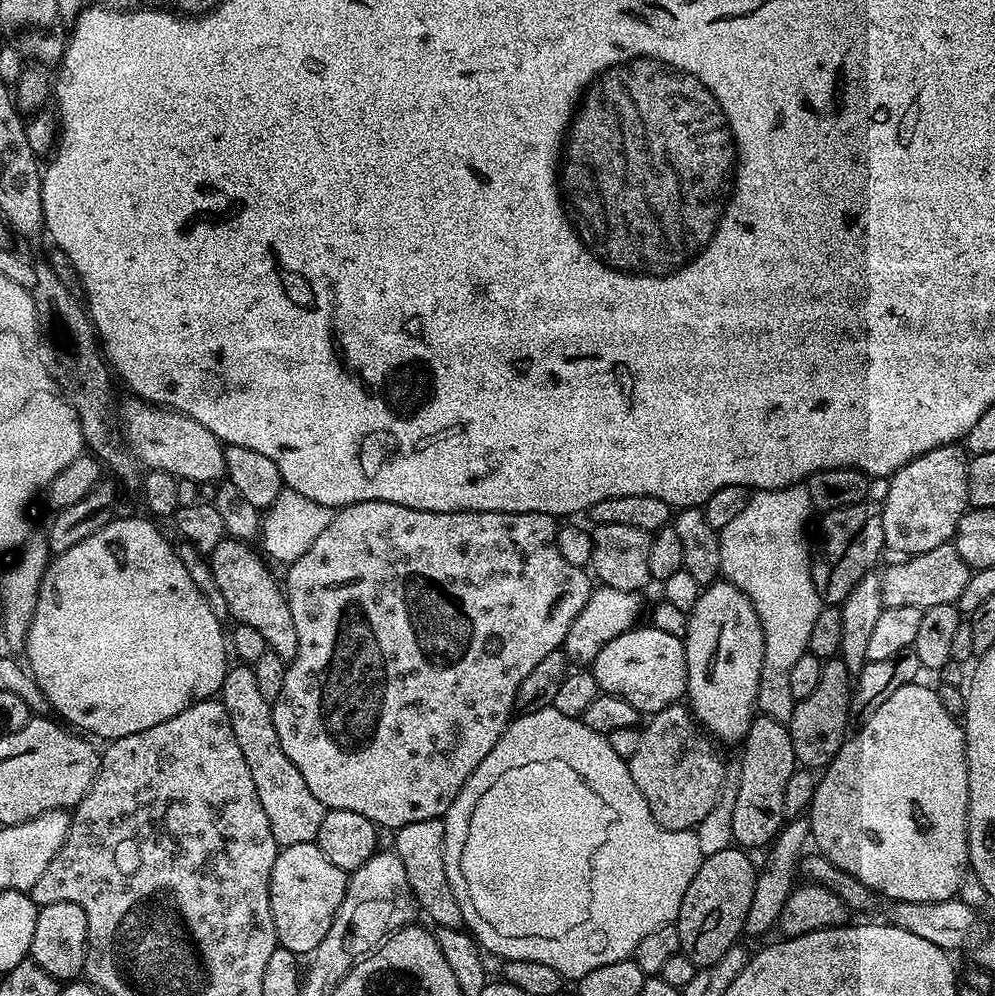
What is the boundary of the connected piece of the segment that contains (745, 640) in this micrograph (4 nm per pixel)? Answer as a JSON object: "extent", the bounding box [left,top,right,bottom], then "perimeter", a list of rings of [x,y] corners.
{"extent":[683,578,764,745],"perimeter":[[[723,578],[707,585],[701,591],[694,610],[688,613],[688,635],[683,637],[683,642],[688,663],[686,700],[692,715],[717,741],[739,745],[750,730],[758,708],[756,699],[764,661],[764,631],[748,596]]]}

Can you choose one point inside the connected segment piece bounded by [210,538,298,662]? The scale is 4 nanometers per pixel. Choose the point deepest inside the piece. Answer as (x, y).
(253, 597)

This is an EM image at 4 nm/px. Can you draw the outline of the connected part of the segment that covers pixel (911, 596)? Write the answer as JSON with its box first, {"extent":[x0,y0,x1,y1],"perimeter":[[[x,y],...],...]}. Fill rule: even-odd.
{"extent":[879,542,973,609],"perimeter":[[[952,542],[897,561],[897,564],[890,565],[885,572],[879,573],[882,602],[886,608],[918,606],[926,609],[930,606],[956,604],[973,573],[973,569],[968,567],[968,563],[964,561],[962,554],[958,554],[955,543]]]}

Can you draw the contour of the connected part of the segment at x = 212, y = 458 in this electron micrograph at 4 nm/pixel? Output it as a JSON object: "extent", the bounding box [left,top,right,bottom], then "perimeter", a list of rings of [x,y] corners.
{"extent":[118,398,225,486],"perimeter":[[[128,398],[118,420],[122,425],[123,443],[127,451],[145,469],[169,472],[177,480],[192,480],[201,486],[207,486],[211,480],[219,481],[225,475],[225,445],[210,430],[206,430],[206,426],[194,422],[194,418],[139,398]]]}

